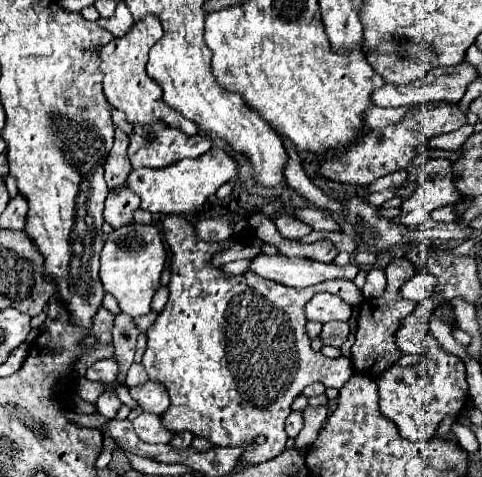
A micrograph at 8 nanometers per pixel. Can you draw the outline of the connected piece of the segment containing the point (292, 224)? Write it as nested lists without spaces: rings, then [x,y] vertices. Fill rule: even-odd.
[[[288,213],[286,215],[283,214],[278,221],[274,221],[274,225],[280,231],[280,235],[286,237],[286,239],[302,239],[304,235],[308,235],[312,231],[306,223],[288,217]],[[292,235],[302,235],[302,237],[292,237]]]

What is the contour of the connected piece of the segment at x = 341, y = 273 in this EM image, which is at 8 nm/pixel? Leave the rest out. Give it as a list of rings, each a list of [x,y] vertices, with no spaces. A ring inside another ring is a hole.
[[[258,253],[254,259],[250,259],[248,271],[288,287],[310,287],[326,279],[338,279],[338,277],[354,279],[358,267],[350,263],[348,267],[342,269],[336,267],[334,263],[318,263],[302,257],[286,257],[280,253],[276,255]]]

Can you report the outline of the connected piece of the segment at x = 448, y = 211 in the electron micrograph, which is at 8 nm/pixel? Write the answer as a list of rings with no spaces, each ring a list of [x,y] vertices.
[[[442,207],[442,209],[438,209],[438,211],[434,211],[432,215],[430,215],[434,221],[444,221],[444,223],[452,223],[452,221],[456,221],[460,215],[456,215],[454,213],[454,207]]]

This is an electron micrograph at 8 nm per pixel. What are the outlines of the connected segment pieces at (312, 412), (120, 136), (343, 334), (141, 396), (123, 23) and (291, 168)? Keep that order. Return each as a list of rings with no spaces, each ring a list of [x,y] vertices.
[[[306,407],[304,409],[304,429],[294,439],[294,445],[298,449],[310,447],[310,443],[314,443],[314,439],[318,437],[318,431],[322,429],[326,417],[328,417],[326,407]]]
[[[116,125],[116,141],[106,161],[106,183],[110,189],[122,189],[126,185],[126,177],[132,171],[130,159],[126,155],[126,145],[130,143],[128,135]]]
[[[326,323],[322,327],[320,339],[322,339],[322,345],[330,345],[330,347],[338,347],[340,349],[346,343],[348,333],[350,333],[348,323]]]
[[[148,381],[142,385],[130,387],[130,395],[132,395],[132,399],[138,401],[138,405],[144,411],[154,413],[154,415],[162,415],[170,407],[170,399],[168,399],[166,389],[156,381]]]
[[[124,1],[118,3],[116,11],[110,19],[98,19],[98,25],[106,31],[110,31],[112,35],[126,35],[126,31],[130,31],[130,27],[134,27],[134,19],[126,7]]]
[[[284,141],[284,147],[286,147],[288,155],[290,155],[290,161],[288,161],[288,165],[286,165],[286,179],[288,179],[288,185],[290,185],[296,193],[304,195],[308,201],[316,203],[318,207],[330,209],[330,211],[336,211],[336,213],[342,213],[340,201],[328,199],[328,197],[308,179],[308,175],[304,173],[302,165],[300,165],[300,159],[298,159],[298,155],[296,155],[296,151],[294,151],[294,145],[290,145],[288,141]]]

